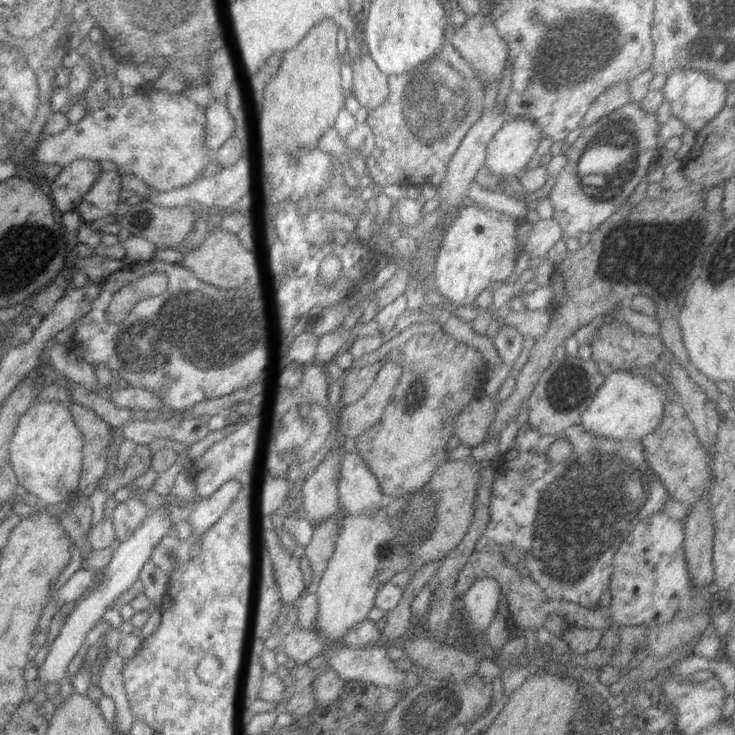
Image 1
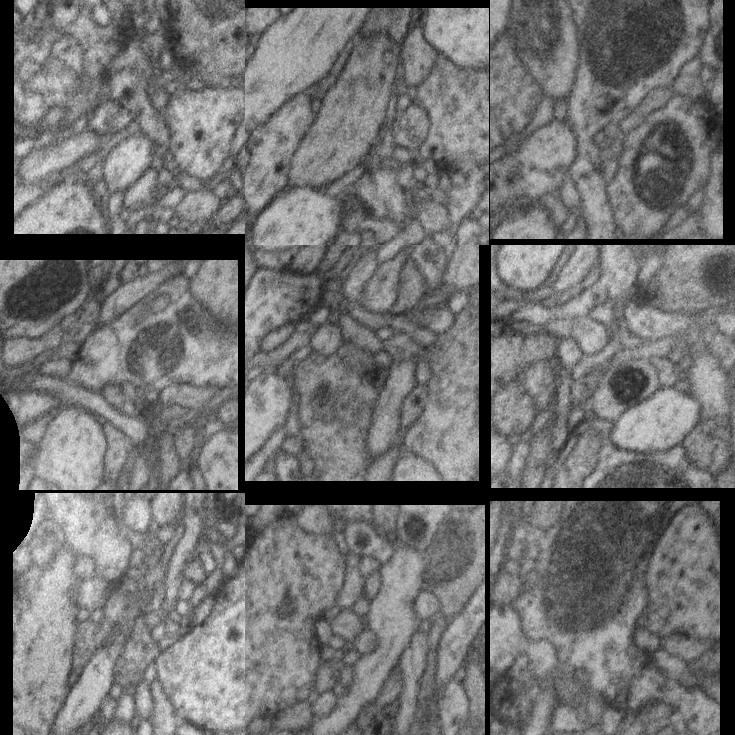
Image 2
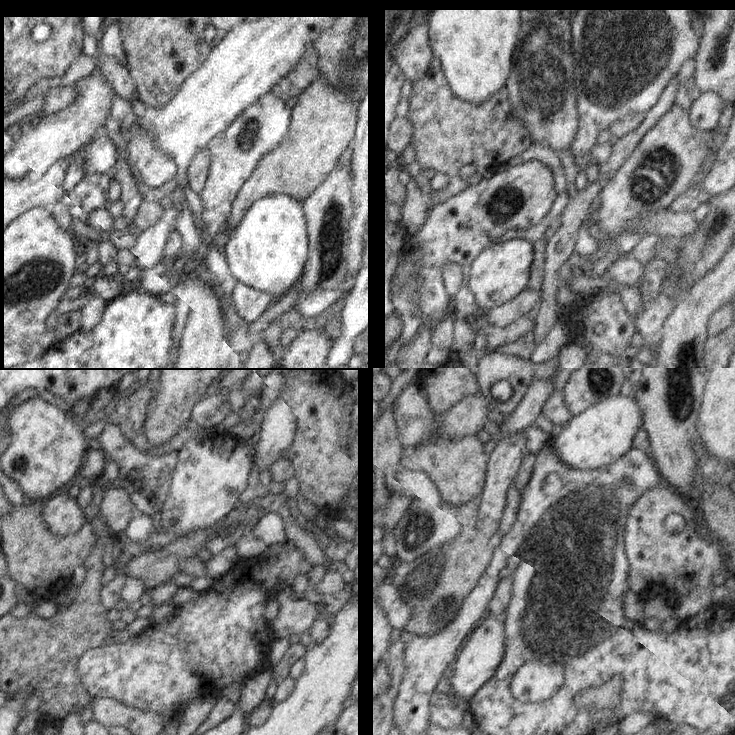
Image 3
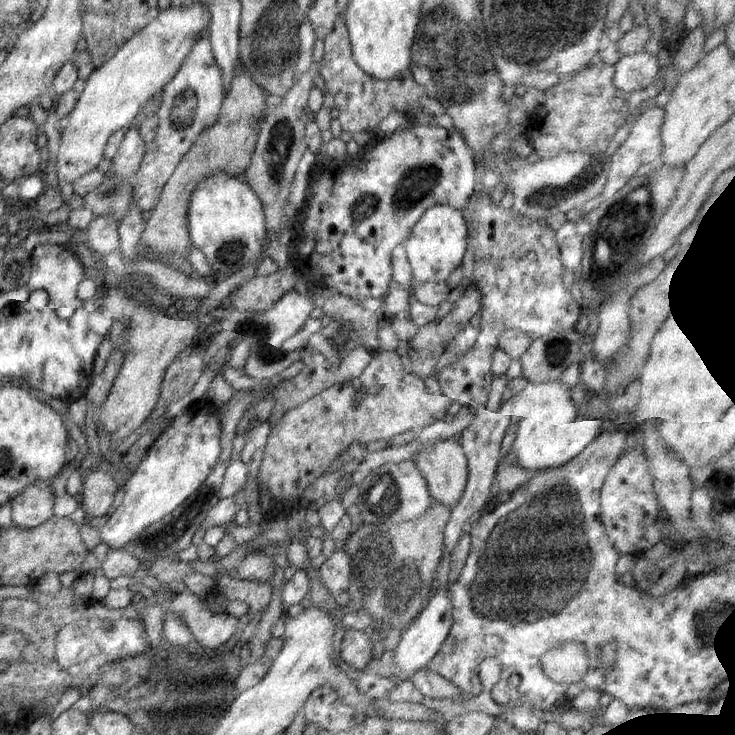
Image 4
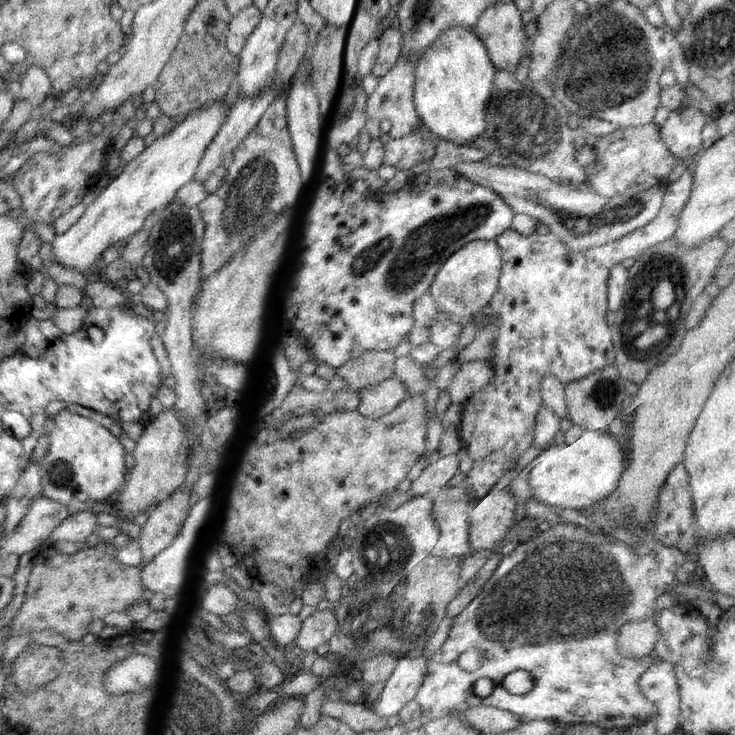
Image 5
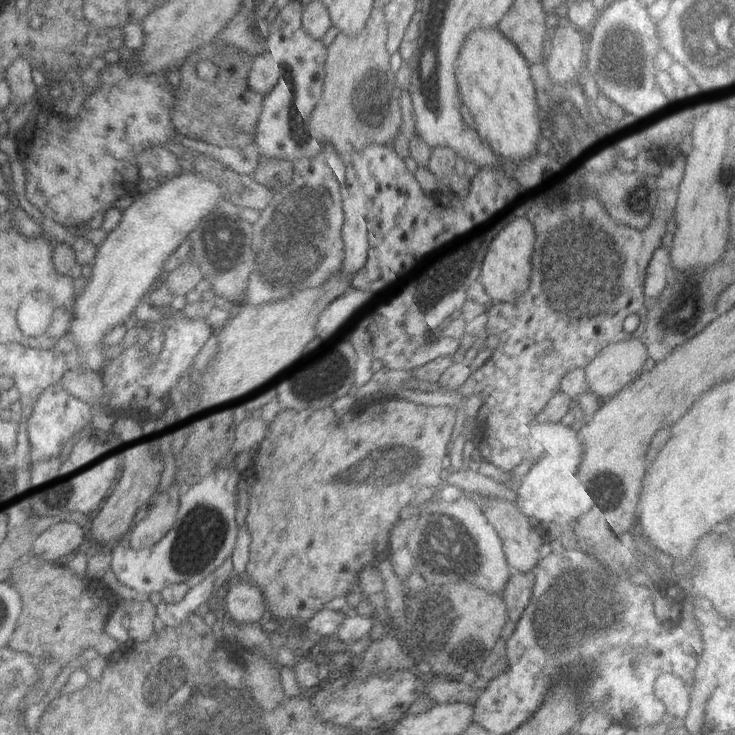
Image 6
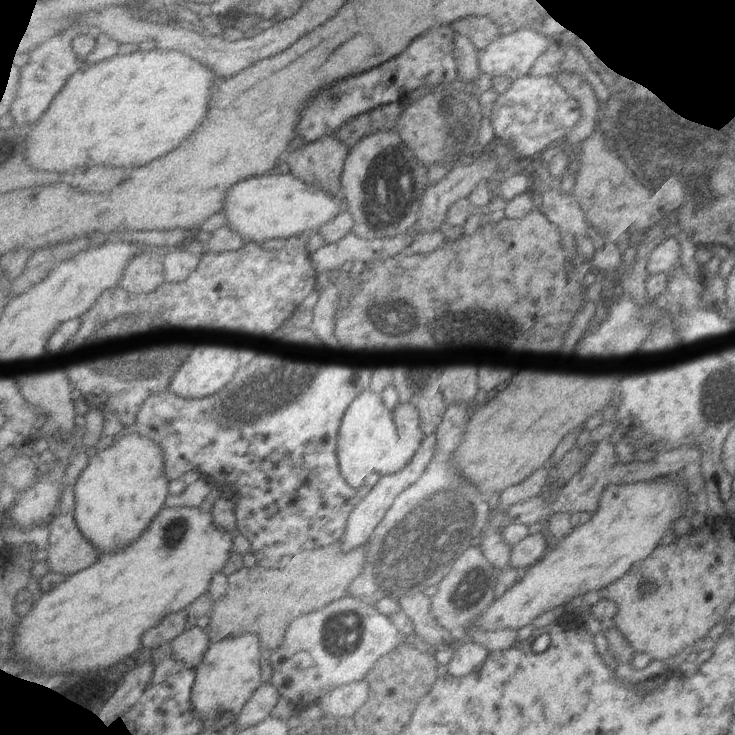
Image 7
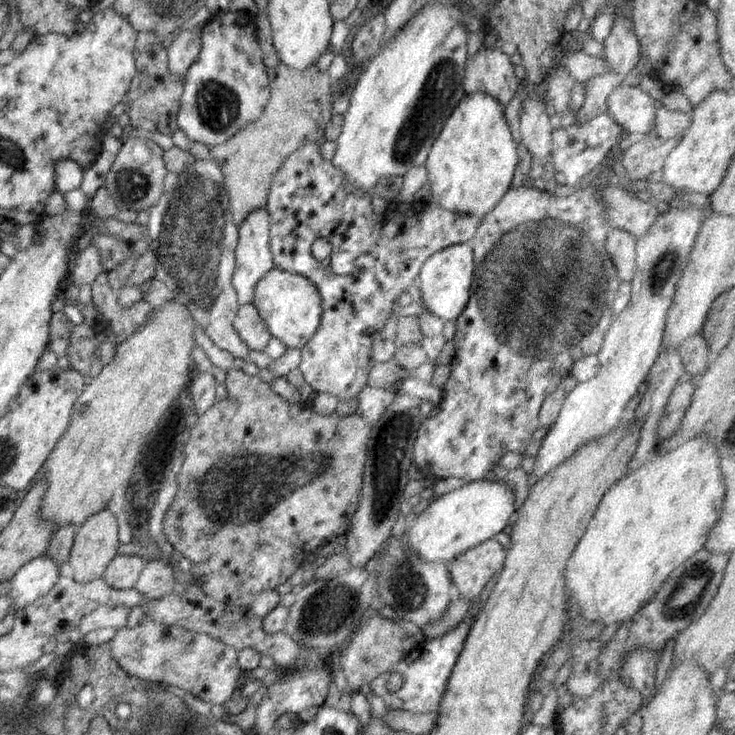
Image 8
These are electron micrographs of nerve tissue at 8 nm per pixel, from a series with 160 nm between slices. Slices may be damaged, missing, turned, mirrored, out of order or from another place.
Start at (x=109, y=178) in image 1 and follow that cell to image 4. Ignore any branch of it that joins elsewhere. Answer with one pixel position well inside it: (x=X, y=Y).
(x=15, y=156)

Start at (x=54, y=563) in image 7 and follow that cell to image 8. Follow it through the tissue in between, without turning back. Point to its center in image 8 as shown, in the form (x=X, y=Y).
(x=491, y=71)

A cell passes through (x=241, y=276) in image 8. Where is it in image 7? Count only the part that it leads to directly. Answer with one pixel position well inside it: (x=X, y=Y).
(x=365, y=516)

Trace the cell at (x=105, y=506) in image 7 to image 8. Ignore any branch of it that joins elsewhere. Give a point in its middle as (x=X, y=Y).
(x=472, y=166)

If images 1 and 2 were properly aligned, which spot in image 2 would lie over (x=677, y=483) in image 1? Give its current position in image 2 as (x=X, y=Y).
(x=720, y=480)

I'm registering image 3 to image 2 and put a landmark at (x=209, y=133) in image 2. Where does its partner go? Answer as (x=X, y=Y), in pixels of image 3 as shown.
(x=157, y=143)

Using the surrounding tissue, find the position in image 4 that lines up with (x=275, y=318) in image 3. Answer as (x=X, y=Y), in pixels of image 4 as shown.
(x=230, y=272)

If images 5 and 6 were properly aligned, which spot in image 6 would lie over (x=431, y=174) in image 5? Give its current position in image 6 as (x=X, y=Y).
(x=479, y=170)

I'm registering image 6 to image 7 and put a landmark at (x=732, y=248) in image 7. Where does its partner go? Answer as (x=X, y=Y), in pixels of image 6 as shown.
(x=131, y=652)

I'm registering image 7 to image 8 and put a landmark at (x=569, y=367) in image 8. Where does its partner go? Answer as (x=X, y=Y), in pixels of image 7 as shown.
(x=142, y=285)

